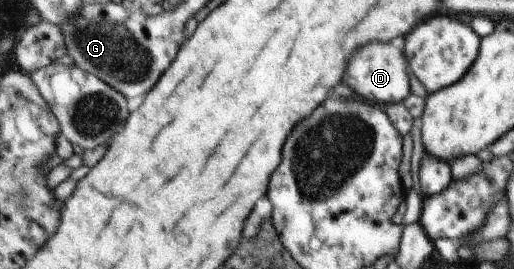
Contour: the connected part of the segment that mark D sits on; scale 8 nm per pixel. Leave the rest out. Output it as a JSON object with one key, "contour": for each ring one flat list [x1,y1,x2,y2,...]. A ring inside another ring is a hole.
{"contour":[[370,42,370,44,358,48,358,52,348,62,344,82,354,92,358,92,358,96,362,96,364,100,368,100,372,104,389,106,402,103,407,96,410,96,410,74,408,74,408,69,411,69,409,61,404,58,404,54,396,46,384,44,384,42]]}

